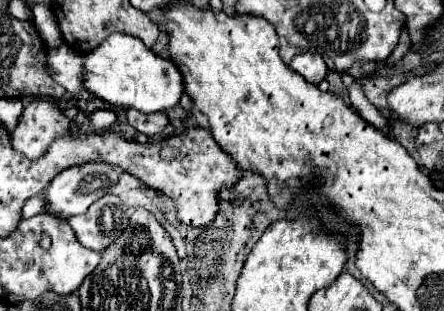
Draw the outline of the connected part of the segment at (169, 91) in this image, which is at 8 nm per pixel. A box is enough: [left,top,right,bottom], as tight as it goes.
[83,33,183,113]

